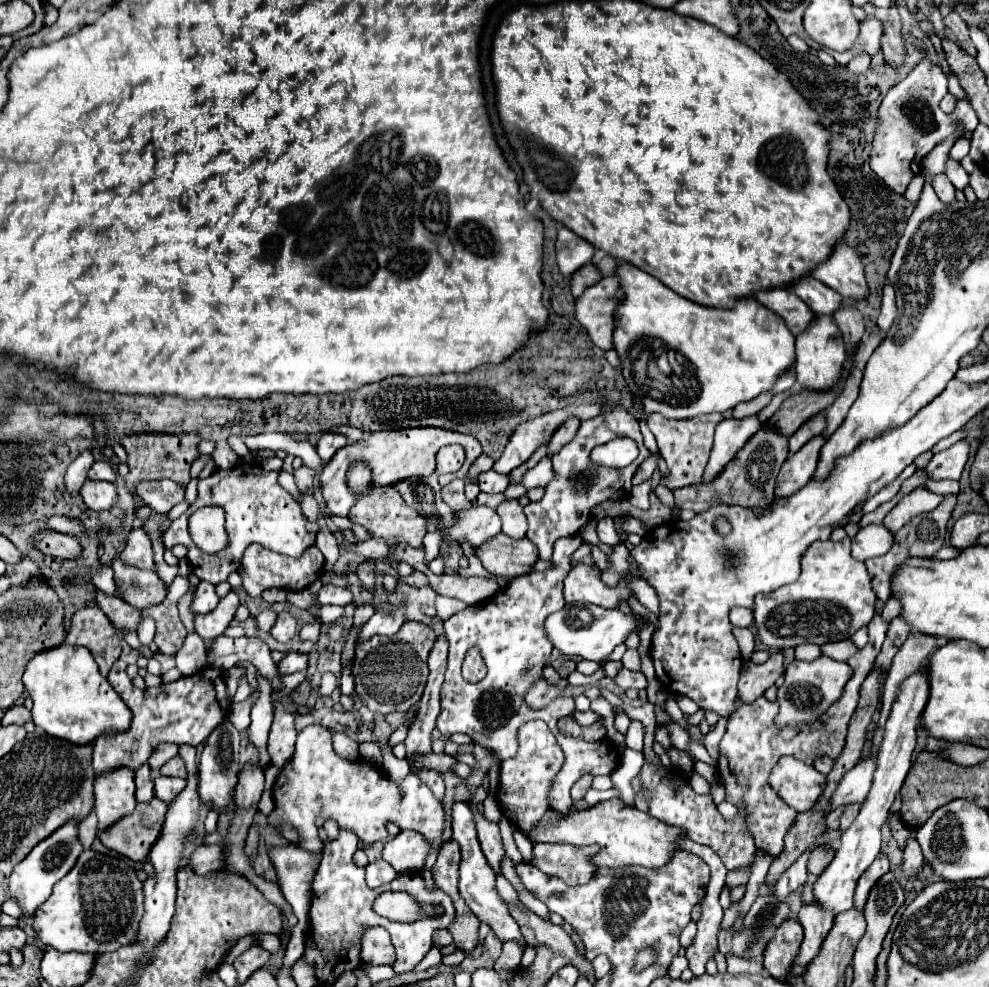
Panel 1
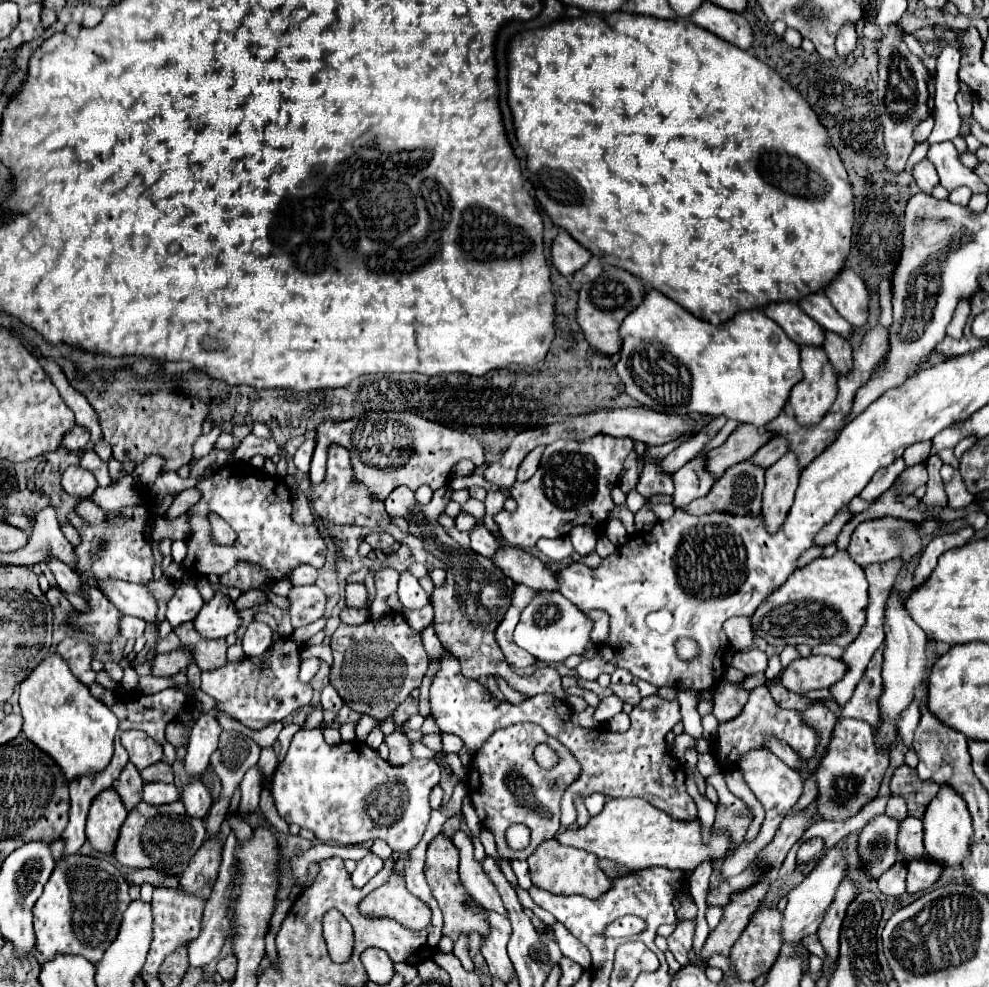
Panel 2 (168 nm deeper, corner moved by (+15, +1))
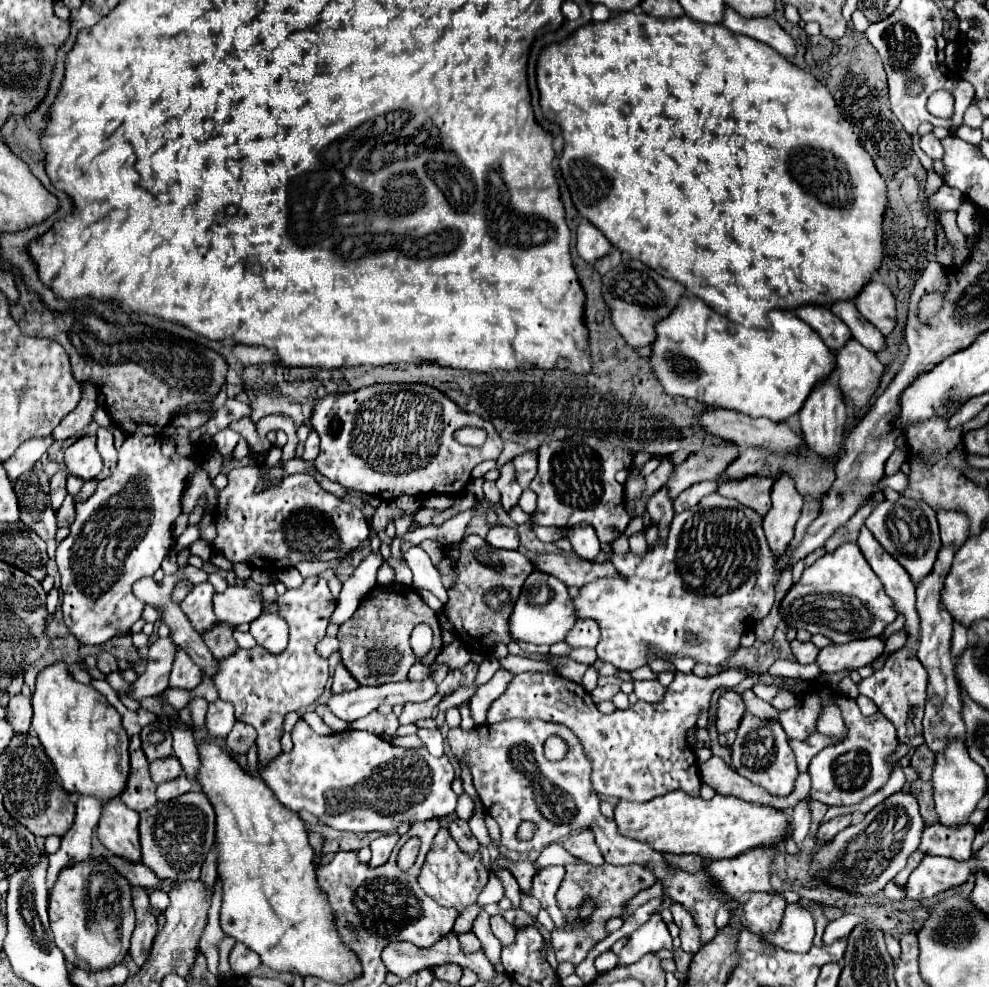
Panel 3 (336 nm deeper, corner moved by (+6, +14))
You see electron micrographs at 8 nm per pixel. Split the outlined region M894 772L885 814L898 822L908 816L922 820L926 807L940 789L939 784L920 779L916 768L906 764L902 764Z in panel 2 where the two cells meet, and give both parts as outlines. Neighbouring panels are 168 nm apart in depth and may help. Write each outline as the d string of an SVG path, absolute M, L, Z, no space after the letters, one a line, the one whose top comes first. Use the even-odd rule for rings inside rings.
M902 764L894 772L890 781L891 795L900 795L905 799L909 816L922 820L926 807L940 789L939 784L920 779L916 768L906 764Z
M900 795L888 797L887 806L885 806L885 814L898 822L902 822L909 816L907 802Z

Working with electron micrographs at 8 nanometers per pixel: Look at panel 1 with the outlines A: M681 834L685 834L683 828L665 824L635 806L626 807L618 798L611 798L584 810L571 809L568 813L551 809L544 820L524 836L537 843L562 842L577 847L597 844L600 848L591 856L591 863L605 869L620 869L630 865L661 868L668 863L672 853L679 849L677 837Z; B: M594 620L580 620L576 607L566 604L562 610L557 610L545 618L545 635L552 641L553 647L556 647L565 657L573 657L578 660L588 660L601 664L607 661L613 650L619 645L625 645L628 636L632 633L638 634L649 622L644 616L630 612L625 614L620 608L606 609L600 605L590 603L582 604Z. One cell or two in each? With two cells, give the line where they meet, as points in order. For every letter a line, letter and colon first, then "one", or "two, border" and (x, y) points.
A: one
B: one

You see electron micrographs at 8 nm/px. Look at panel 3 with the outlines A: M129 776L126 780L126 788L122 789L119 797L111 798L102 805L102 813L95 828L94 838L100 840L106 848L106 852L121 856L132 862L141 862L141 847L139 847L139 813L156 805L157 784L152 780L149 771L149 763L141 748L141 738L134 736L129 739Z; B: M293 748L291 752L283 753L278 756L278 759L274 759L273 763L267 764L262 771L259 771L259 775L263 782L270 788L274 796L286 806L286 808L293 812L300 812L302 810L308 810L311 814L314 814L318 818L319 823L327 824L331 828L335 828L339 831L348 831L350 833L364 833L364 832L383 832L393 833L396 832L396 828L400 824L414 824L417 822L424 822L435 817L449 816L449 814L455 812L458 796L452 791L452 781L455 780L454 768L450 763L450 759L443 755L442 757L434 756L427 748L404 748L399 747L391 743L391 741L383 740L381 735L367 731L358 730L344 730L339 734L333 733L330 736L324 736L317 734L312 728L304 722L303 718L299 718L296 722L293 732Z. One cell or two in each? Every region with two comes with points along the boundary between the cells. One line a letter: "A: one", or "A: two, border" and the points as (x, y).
A: two, border (119, 796), (129, 807), (139, 812)
B: one

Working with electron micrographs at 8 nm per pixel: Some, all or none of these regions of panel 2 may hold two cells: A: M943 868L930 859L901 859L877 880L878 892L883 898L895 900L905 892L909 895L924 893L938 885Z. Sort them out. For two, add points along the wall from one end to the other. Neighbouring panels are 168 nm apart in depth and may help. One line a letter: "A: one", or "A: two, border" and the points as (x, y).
A: two, border (905, 861), (905, 876), (906, 891)

